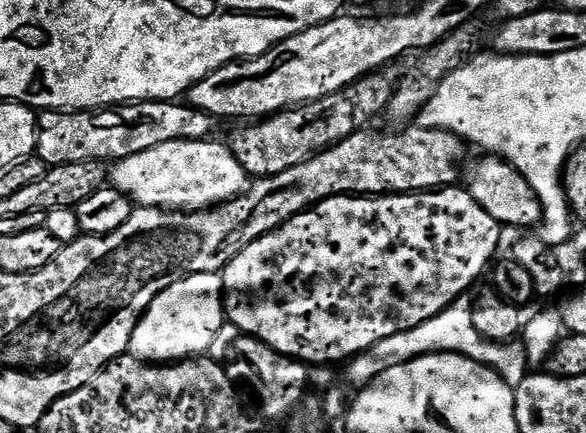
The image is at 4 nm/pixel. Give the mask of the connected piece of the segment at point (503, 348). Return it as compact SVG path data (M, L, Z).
M469 298L457 299L455 303L449 303L443 311L436 313L436 317L412 329L392 333L392 337L384 337L384 341L376 341L372 349L349 360L348 368L350 367L350 375L354 378L355 388L361 389L376 377L380 377L380 373L388 373L388 369L396 369L396 365L404 365L425 355L463 355L491 367L508 386L518 387L532 367L523 344L518 341L493 343L490 339L485 339L472 321L473 308L473 302Z

